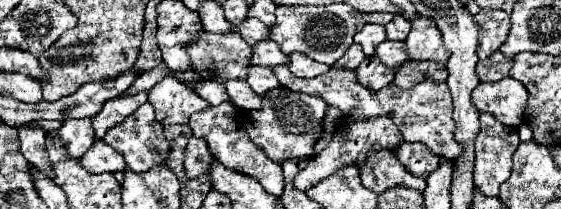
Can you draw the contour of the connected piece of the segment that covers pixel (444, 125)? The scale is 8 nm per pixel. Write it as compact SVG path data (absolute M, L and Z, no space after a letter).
M283 65L275 67L273 73L279 79L279 83L289 87L291 91L323 97L329 105L339 107L347 119L349 119L351 111L355 111L353 119L391 115L395 125L401 129L405 141L411 141L411 143L421 141L429 147L431 153L439 155L441 159L455 161L463 151L463 145L455 141L453 103L451 103L451 93L449 93L447 83L437 83L433 79L425 79L423 83L417 83L415 87L411 87L407 91L401 91L395 85L387 85L381 91L369 91L369 89L357 85L355 71L349 71L349 69L331 69L327 75L319 75L315 79L299 79L299 77L291 75L291 71Z

